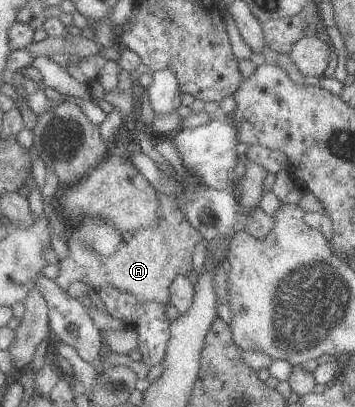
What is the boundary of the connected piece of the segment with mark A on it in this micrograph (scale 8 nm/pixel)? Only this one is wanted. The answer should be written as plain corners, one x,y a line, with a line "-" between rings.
157,193
157,198
157,224
150,228
121,232
121,242
109,256
100,257
100,254
84,245
72,229
65,241
68,255
57,262
56,285
61,290
66,290
74,281
82,281
91,289
112,286
129,293
141,303
158,302
166,305
169,301
170,282
173,277
188,275
188,271
192,269
190,254
202,237
186,221
173,198
161,193

